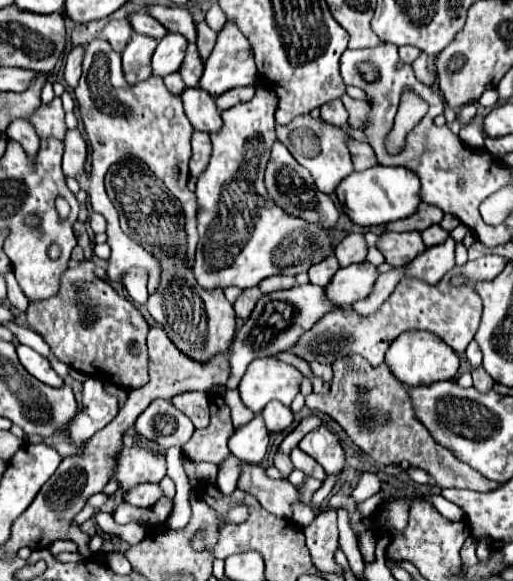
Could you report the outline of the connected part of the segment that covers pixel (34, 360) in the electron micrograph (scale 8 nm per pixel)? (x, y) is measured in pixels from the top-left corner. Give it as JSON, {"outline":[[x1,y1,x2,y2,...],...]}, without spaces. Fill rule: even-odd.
{"outline":[[18,345,16,347,16,353,18,353,18,359,22,363,22,367,32,375,36,377,38,381,50,385,50,387,62,387,62,379,54,373,50,361,46,357,42,357,40,353,36,353,34,349,26,347,26,345]]}

